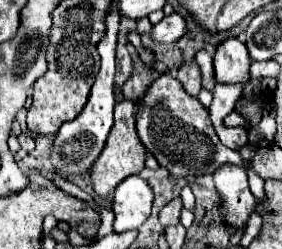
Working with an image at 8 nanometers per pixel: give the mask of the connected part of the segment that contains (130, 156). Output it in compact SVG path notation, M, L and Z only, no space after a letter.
M129 100L115 104L115 124L111 128L111 136L107 136L103 156L99 156L99 160L95 160L95 168L91 168L91 184L93 184L93 190L97 192L97 196L101 196L101 198L107 198L117 188L117 184L121 184L127 176L139 174L145 168L147 150L143 148L143 144L137 136L133 108L135 108L135 104Z

